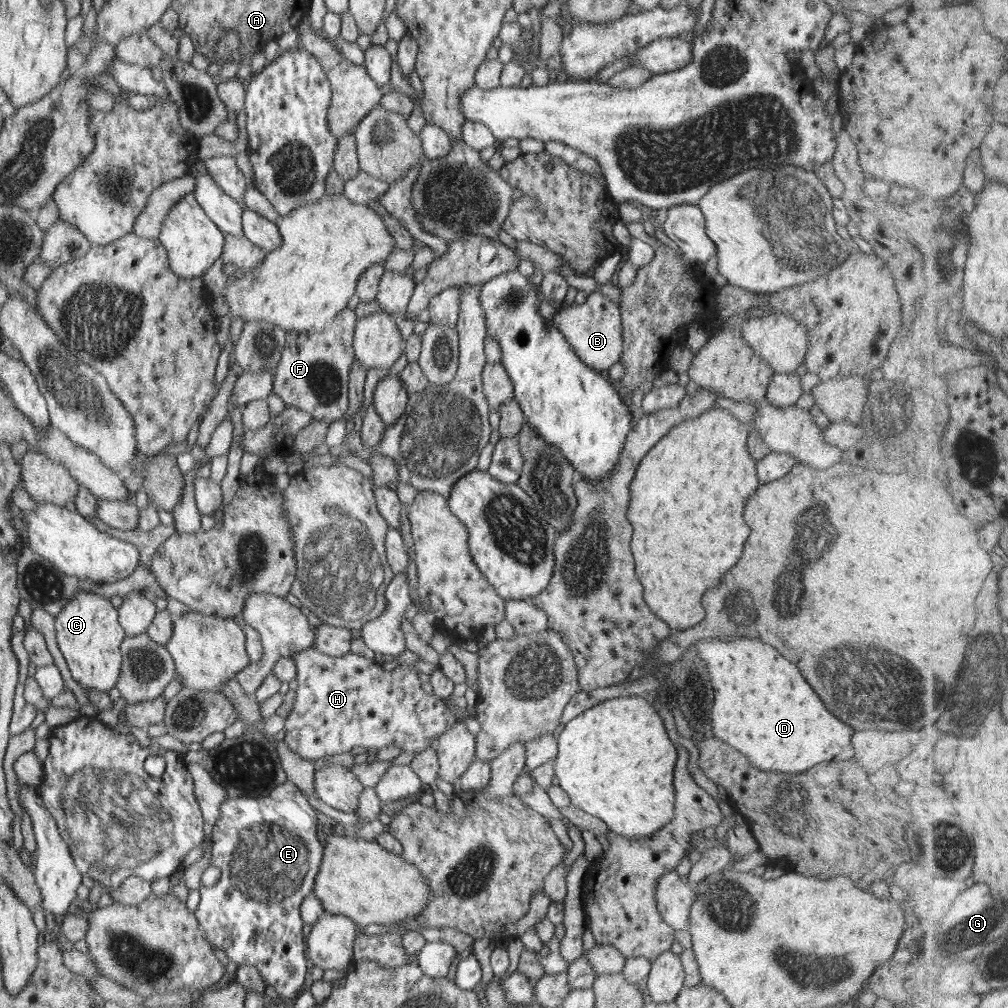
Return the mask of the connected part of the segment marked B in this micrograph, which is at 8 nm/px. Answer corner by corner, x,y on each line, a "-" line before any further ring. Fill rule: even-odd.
593,291
593,293
587,293
582,304
563,306
561,311
555,312
550,321
545,320
545,322
553,330
561,332
564,339
573,347
573,352
589,368
606,375
609,367
618,362
622,347
622,323
616,303
616,299
607,298

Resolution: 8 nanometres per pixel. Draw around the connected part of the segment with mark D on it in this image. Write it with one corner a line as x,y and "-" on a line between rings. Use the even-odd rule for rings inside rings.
753,638
731,640
700,640
694,644
696,655
705,662
713,686
711,726
713,738
721,740
737,752
741,752
750,767
759,771
776,771
782,774
800,774
820,763
848,760
853,756
849,738
853,730
829,714
809,684
803,680
795,664
787,662
771,646

